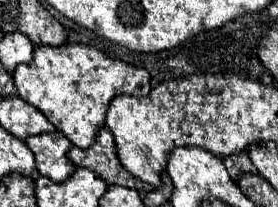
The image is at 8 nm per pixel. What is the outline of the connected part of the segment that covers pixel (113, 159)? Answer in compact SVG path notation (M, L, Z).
M106 127L98 131L96 141L90 149L72 147L68 151L68 159L76 167L86 167L86 169L94 171L108 185L122 185L122 187L130 187L130 189L136 189L136 191L152 191L154 189L152 185L140 181L138 177L134 177L132 173L128 173L122 167L118 153L116 153L114 137Z

